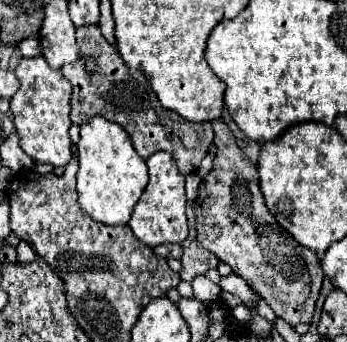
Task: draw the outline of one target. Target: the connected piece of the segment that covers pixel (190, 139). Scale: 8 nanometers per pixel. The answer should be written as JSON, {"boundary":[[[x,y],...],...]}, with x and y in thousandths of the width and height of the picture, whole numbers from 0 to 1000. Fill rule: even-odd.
{"boundary":[[[280,73],[228,79],[222,85],[222,126],[228,126],[228,143],[233,143],[228,178],[216,178],[205,190],[187,190],[176,202],[176,213],[187,219],[187,231],[210,254],[210,272],[205,272],[205,354],[233,365],[233,360],[256,354],[262,342],[291,336],[314,354],[343,360],[378,395],[383,430],[412,465],[435,459],[447,442],[481,442],[504,465],[522,512],[562,506],[579,465],[591,459],[608,412],[614,412],[608,360],[602,354],[579,354],[579,360],[539,354],[522,336],[510,336],[504,325],[470,319],[458,307],[452,278],[441,272],[429,237],[418,231],[418,219],[395,202],[389,202],[389,219],[378,213],[378,202],[354,184],[337,143],[320,137],[303,120],[303,108],[291,102]],[[251,167],[274,173],[280,196],[274,196],[268,213],[256,213],[245,202],[245,173]]]}

